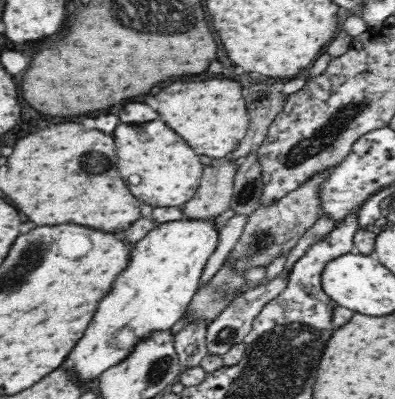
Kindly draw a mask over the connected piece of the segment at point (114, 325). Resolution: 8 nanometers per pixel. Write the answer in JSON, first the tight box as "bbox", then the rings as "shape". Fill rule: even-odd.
{"bbox":[68,155,240,382],"shape":[[[230,155],[220,158],[212,158],[212,161],[203,165],[202,177],[192,199],[183,203],[183,219],[176,221],[164,221],[158,223],[152,231],[149,231],[134,247],[132,259],[128,269],[118,275],[112,293],[106,295],[106,299],[100,301],[96,317],[92,319],[92,325],[86,329],[84,339],[72,349],[68,355],[70,361],[74,361],[70,367],[74,369],[74,378],[78,382],[89,382],[99,378],[99,375],[107,371],[110,367],[120,364],[134,350],[134,345],[148,337],[152,331],[164,331],[171,329],[172,325],[180,319],[187,311],[188,304],[197,292],[200,284],[200,276],[204,271],[204,266],[216,247],[218,247],[218,233],[216,218],[220,213],[224,213],[230,208],[234,199],[233,185],[240,161],[231,159]]]}

